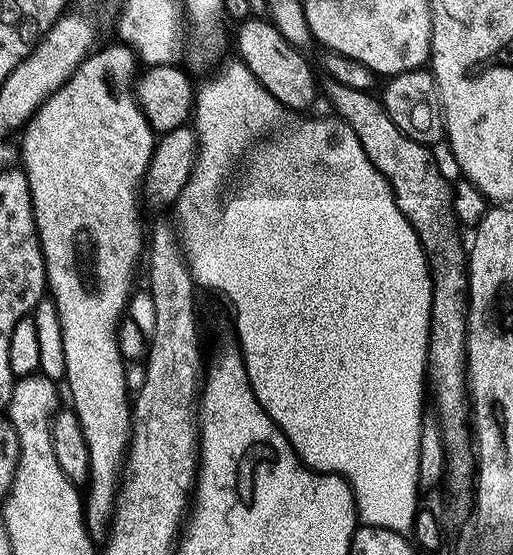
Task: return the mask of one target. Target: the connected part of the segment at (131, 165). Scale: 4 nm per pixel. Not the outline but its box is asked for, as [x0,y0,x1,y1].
[18,42,154,538]

